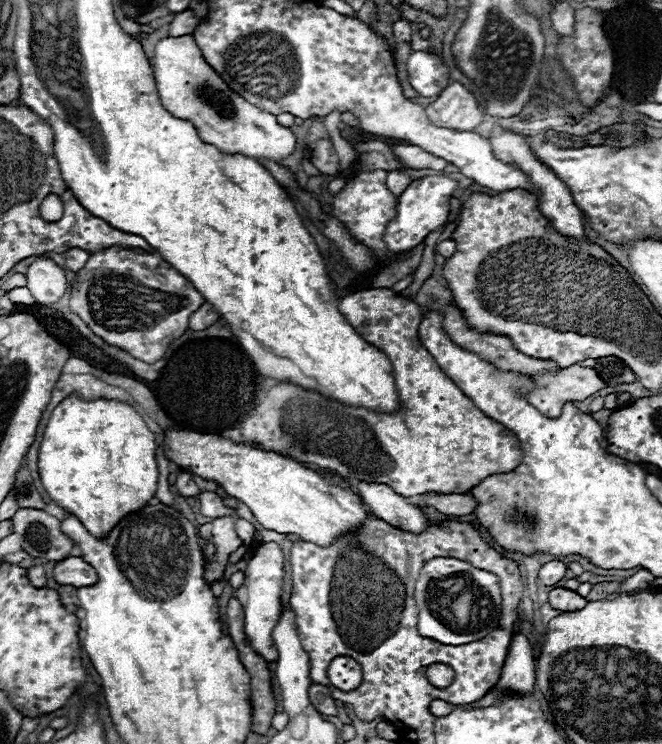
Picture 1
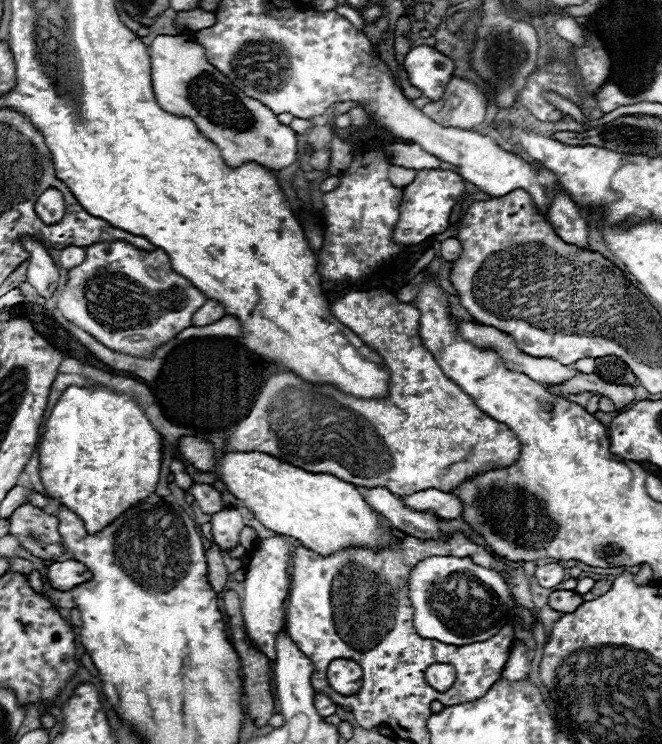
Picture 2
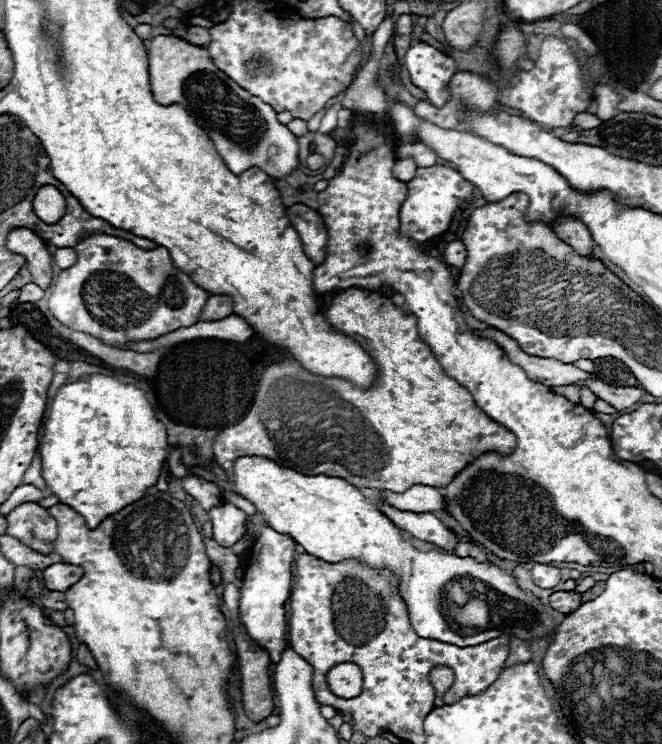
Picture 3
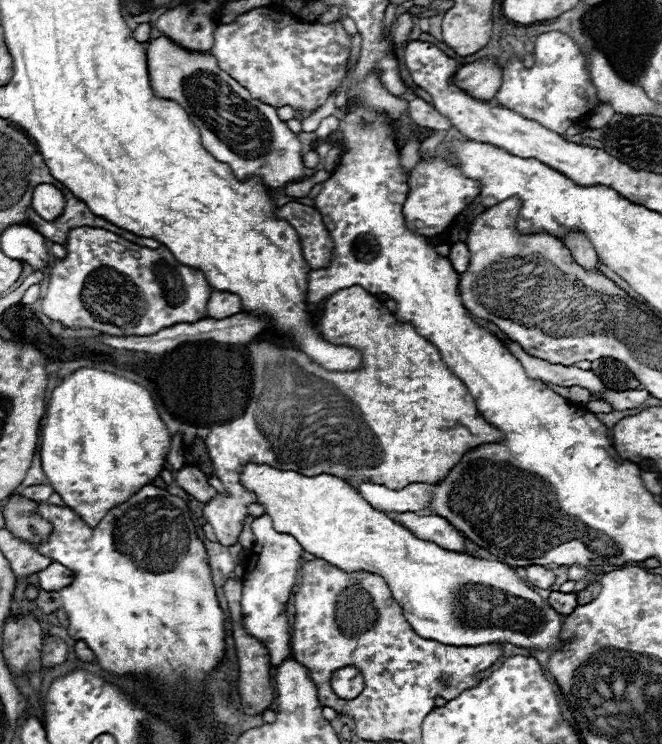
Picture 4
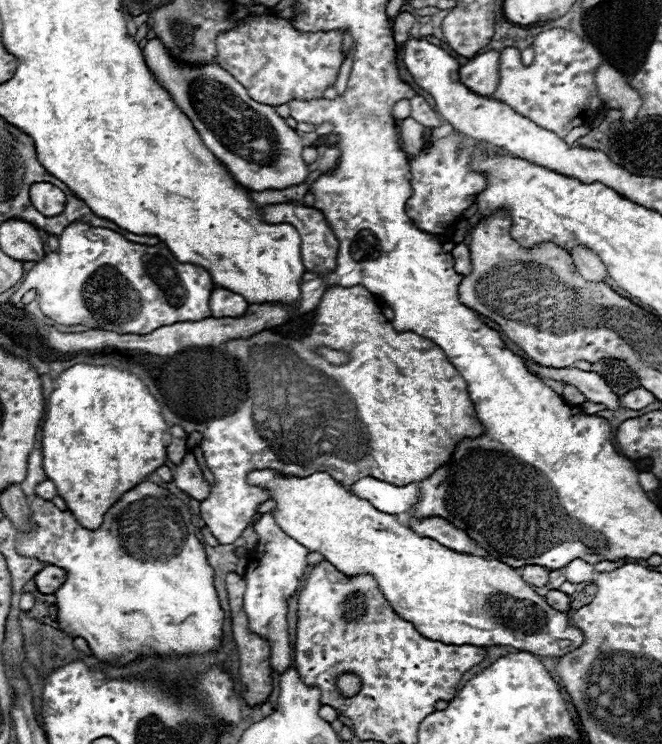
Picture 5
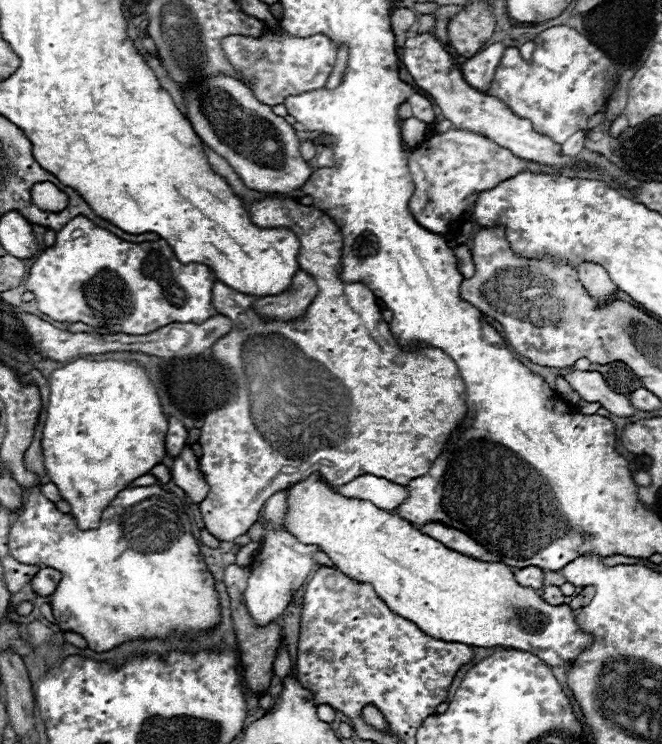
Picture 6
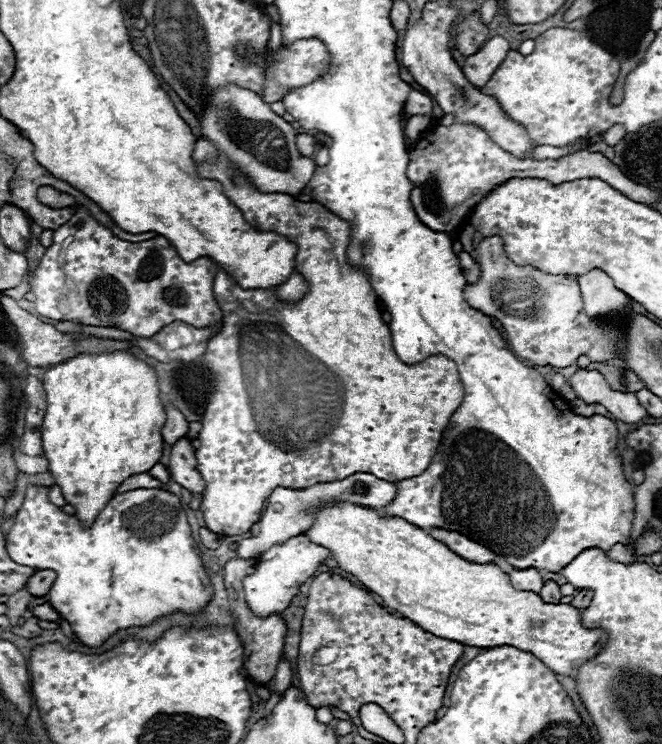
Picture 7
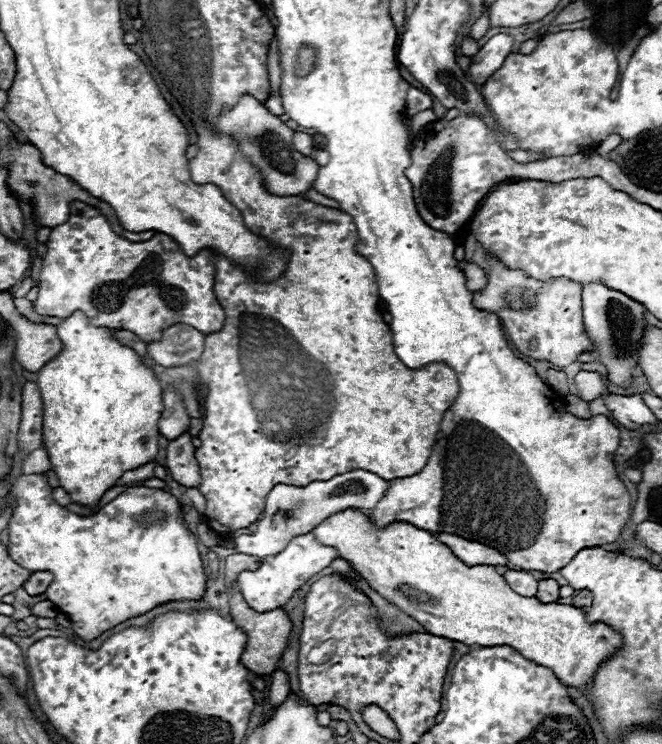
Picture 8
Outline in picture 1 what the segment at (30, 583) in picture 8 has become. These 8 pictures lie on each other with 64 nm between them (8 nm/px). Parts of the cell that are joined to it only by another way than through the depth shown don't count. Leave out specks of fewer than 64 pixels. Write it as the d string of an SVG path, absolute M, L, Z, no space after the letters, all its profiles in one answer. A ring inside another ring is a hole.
M72 556L54 566L54 580L58 584L70 584L76 588L84 588L84 586L96 584L98 574L88 562L84 562L78 556Z

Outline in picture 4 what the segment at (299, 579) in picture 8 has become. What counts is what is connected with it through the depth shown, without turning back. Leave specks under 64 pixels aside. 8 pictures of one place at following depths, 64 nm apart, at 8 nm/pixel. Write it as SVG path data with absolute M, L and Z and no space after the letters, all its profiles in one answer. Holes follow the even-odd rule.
M264 514L252 522L252 530L256 536L254 542L254 558L256 564L246 570L242 580L242 622L250 636L258 638L270 654L270 662L278 666L288 658L290 650L290 624L286 612L286 602L296 584L296 576L302 566L302 546L290 536L274 530L272 520Z

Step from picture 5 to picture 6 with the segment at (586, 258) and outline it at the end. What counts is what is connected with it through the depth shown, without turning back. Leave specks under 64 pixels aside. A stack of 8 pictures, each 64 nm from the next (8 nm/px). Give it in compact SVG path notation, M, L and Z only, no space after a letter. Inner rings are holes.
M582 262L578 266L578 276L592 298L602 298L606 294L614 296L614 292L616 292L616 286L610 280L606 268L596 264L596 262Z

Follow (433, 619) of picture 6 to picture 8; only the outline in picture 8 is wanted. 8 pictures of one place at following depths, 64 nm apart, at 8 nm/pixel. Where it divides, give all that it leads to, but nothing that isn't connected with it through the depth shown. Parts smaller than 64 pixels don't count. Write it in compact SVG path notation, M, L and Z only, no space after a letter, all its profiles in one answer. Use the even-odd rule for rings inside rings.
M346 508L322 520L312 532L320 544L336 548L340 552L340 558L348 560L348 564L370 584L372 590L376 590L390 604L398 606L410 618L420 622L426 628L426 632L434 636L464 642L466 646L512 646L524 658L550 668L562 682L576 688L586 688L600 662L612 656L622 646L620 634L614 632L610 626L602 622L588 624L586 612L582 608L558 602L542 604L536 596L520 596L508 586L504 576L496 572L496 566L468 566L458 556L454 556L446 544L438 542L430 532L416 528L408 522L392 522L384 528L378 528L370 520L368 512L358 508ZM402 584L408 584L422 594L428 594L432 598L432 604L404 596L398 590Z

